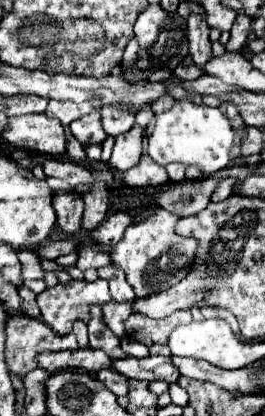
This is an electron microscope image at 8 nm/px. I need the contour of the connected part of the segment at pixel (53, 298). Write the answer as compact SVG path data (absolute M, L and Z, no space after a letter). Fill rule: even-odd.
M98 279L94 283L72 281L70 285L56 285L42 291L36 301L42 311L40 319L52 327L54 333L66 335L72 331L74 321L90 321L90 303L104 305L110 299L106 281Z

